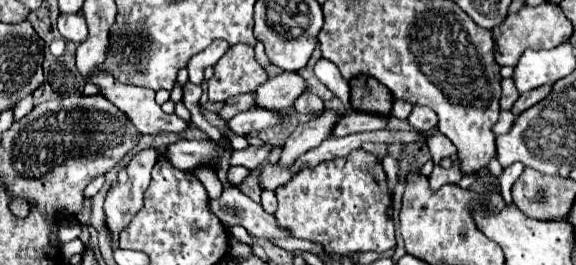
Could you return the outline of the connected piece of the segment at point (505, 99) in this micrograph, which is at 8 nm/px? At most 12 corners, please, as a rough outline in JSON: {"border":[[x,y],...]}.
{"border":[[511,78],[503,80],[501,110],[511,110],[519,92]]}

